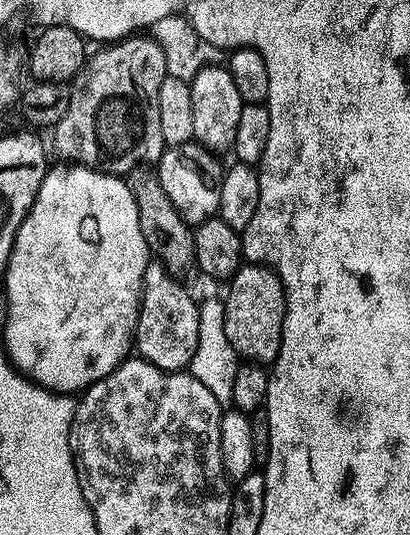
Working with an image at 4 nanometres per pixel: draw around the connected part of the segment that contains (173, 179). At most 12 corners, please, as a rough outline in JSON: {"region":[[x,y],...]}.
{"region":[[198,143],[167,147],[165,197],[188,225],[216,218],[225,170]]}

